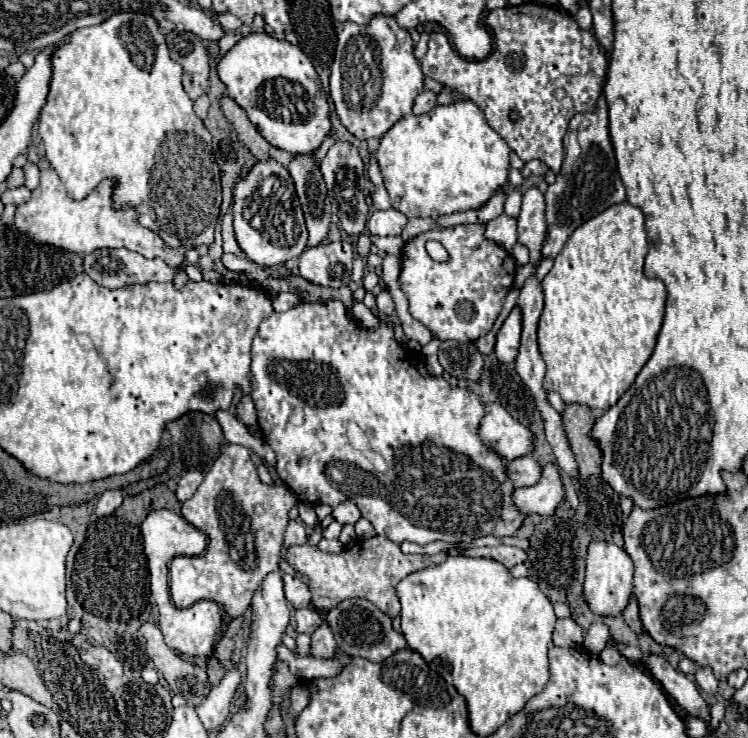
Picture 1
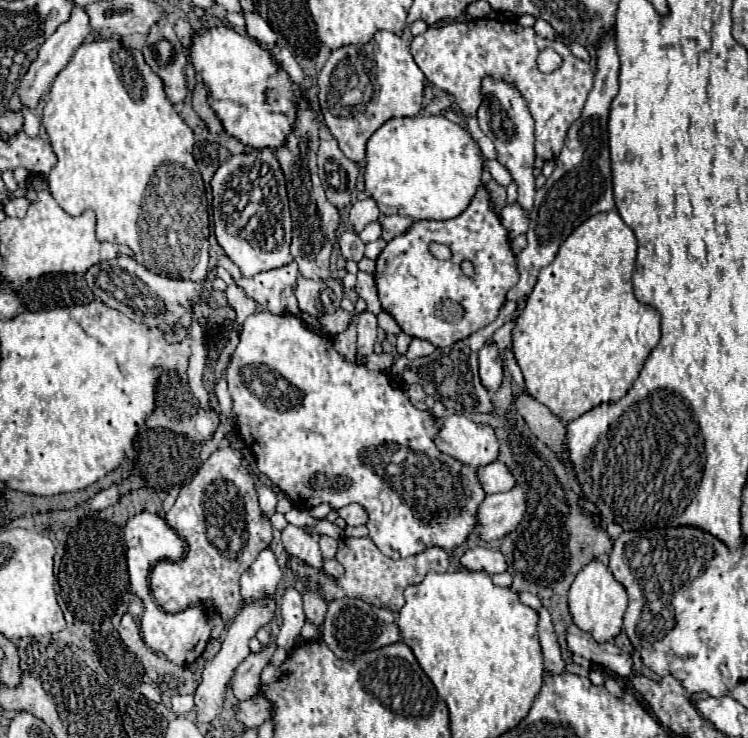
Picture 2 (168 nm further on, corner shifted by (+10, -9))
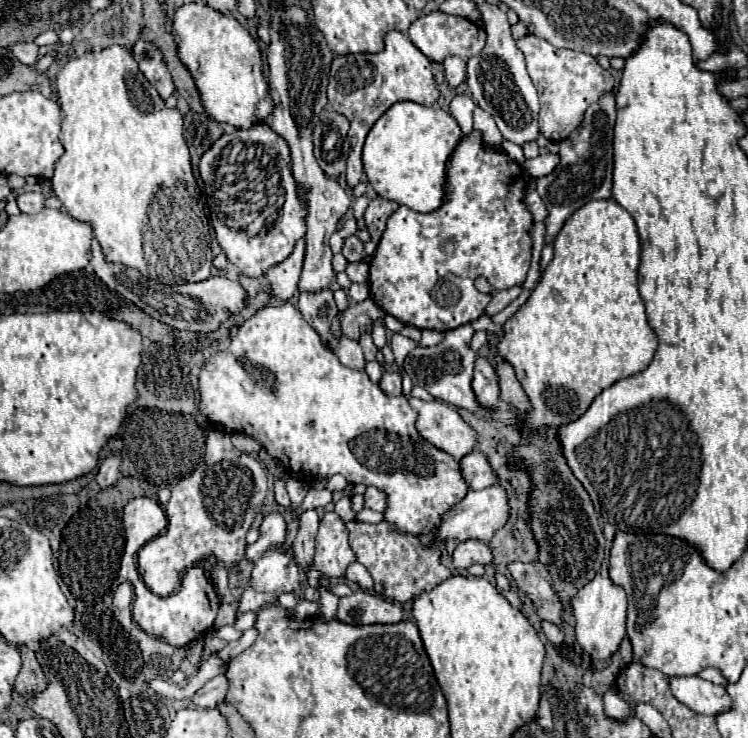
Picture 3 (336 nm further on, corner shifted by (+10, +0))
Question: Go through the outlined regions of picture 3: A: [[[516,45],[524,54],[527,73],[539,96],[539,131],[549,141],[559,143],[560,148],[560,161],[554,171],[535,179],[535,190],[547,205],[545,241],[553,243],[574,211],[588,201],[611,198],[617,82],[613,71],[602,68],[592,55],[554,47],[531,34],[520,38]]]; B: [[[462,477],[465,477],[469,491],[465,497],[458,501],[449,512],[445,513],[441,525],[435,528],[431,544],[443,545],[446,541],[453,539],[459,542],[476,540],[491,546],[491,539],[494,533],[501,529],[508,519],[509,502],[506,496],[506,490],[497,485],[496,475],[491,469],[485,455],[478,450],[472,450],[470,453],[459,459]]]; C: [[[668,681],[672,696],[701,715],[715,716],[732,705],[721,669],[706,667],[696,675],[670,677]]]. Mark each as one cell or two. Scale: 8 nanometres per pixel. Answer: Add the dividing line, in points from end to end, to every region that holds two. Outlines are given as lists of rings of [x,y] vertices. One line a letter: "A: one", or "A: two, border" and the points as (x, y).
A: two, border (613, 93), (606, 92), (596, 100), (585, 111), (581, 123), (559, 144)
B: two, border (496, 484), (478, 489), (469, 489)
C: two, border (697, 673), (707, 680), (724, 686)

